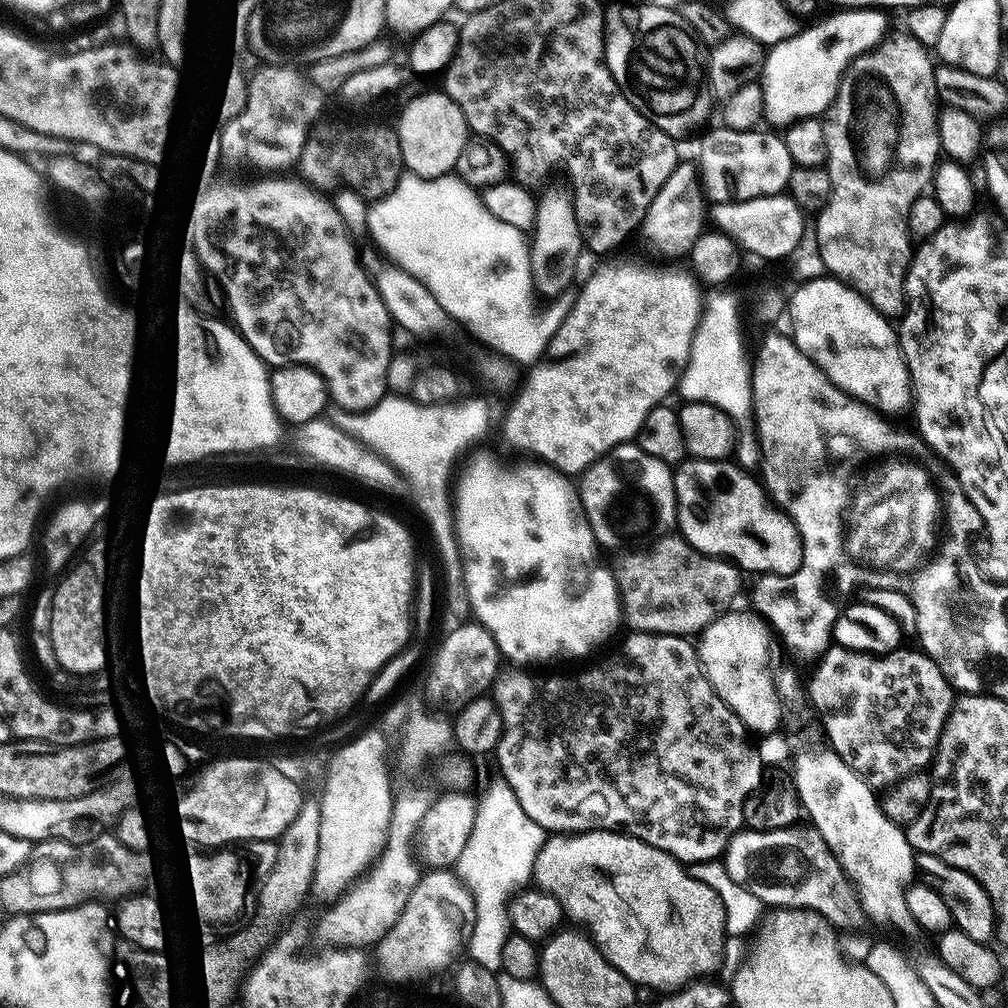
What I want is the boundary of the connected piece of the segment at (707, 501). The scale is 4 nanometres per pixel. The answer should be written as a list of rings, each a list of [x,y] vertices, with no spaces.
[[[688,458],[675,465],[679,535],[698,551],[721,557],[745,573],[792,575],[799,570],[804,553],[794,522],[770,502],[763,483],[753,473],[752,477],[730,461]]]

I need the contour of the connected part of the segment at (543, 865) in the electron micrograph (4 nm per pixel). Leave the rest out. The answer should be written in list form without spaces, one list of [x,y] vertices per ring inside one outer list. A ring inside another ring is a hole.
[[[593,830],[590,832],[578,832],[575,834],[552,834],[544,841],[540,852],[537,854],[535,862],[534,880],[541,889],[547,890],[560,898],[560,903],[564,906],[564,911],[569,917],[573,916],[580,925],[590,933],[596,941],[601,952],[608,957],[608,960],[626,974],[626,978],[637,986],[645,984],[648,988],[664,988],[660,990],[679,990],[685,984],[692,983],[697,978],[707,977],[708,972],[712,972],[720,964],[720,959],[724,956],[724,940],[726,941],[726,914],[722,906],[722,898],[706,886],[706,882],[698,882],[692,877],[687,867],[681,861],[676,860],[670,854],[650,846],[645,840],[639,840],[629,836],[619,830]]]

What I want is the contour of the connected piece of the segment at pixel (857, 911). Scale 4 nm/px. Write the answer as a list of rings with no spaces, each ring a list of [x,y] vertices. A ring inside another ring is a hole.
[[[811,826],[800,827],[779,828],[769,832],[751,830],[737,832],[736,837],[728,843],[728,850],[722,857],[724,869],[730,874],[730,878],[734,878],[734,882],[738,882],[746,891],[758,897],[761,905],[773,904],[771,907],[776,910],[816,912],[837,929],[858,927],[862,909],[860,897],[856,895],[852,881],[848,879],[843,866],[836,861],[836,856],[828,848],[826,841],[820,837],[820,833]]]

